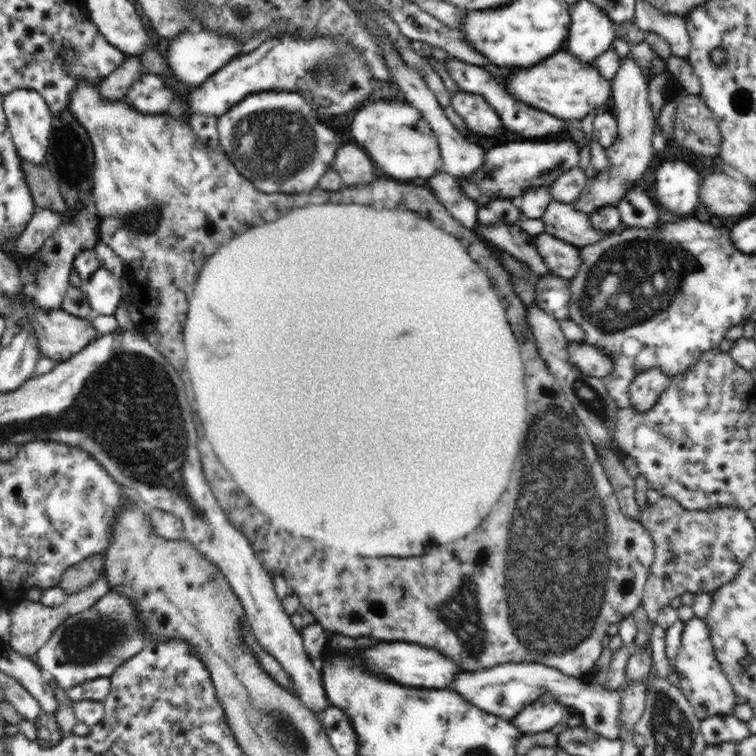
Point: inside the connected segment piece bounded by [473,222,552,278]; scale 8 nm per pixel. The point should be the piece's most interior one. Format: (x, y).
(509, 238)

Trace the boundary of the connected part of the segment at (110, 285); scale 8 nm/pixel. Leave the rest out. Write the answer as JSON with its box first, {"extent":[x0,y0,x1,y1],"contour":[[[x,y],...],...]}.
{"extent":[81,266,120,316],"contour":[[[102,266],[83,284],[81,290],[91,304],[94,314],[112,316],[120,304],[120,280]]]}

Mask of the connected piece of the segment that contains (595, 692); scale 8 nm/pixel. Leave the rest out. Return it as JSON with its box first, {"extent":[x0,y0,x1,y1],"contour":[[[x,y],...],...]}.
{"extent":[450,662,622,740],"contour":[[[506,662],[492,668],[464,671],[458,673],[451,682],[450,690],[458,692],[470,704],[506,720],[514,719],[522,709],[532,705],[543,695],[552,695],[560,705],[576,712],[574,716],[581,726],[596,732],[603,738],[616,740],[622,738],[619,717],[621,716],[621,693],[606,690],[593,680],[584,681],[566,676],[555,668],[537,662]]]}

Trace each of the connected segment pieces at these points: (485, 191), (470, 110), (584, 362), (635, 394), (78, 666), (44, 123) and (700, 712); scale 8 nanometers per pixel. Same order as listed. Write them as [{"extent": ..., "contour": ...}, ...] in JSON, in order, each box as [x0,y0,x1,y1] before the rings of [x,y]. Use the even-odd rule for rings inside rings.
[{"extent":[459,136,580,203],"contour":[[[568,136],[548,138],[544,139],[544,142],[512,142],[512,144],[496,145],[485,152],[483,165],[474,174],[469,177],[459,177],[459,186],[472,200],[479,203],[486,201],[486,196],[494,196],[494,194],[501,196],[502,199],[513,200],[532,188],[551,186],[563,172],[578,167],[580,148],[580,140],[572,140]]]},{"extent":[451,91,506,137],"contour":[[[464,91],[452,93],[451,106],[474,134],[493,137],[506,130],[496,109],[480,94]]]},{"extent":[570,341,612,378],"contour":[[[570,341],[570,364],[584,375],[604,378],[611,370],[612,359],[604,352],[584,342]]]},{"extent":[629,368,670,412],"contour":[[[650,368],[640,372],[629,388],[630,407],[638,412],[646,412],[652,408],[660,395],[666,390],[670,380],[659,368]]]},{"extent":[37,587,146,692],"contour":[[[114,587],[88,610],[68,616],[38,650],[37,664],[52,676],[60,690],[66,692],[81,682],[109,677],[118,666],[138,654],[146,643],[140,615],[132,599]]]},{"extent":[2,88,54,164],"contour":[[[18,88],[2,96],[2,106],[18,156],[31,164],[42,164],[46,156],[46,148],[48,148],[48,134],[52,130],[52,116],[54,115],[44,98],[35,90]]]},{"extent":[672,617,740,721],"contour":[[[693,617],[685,622],[681,645],[672,664],[677,671],[679,688],[700,721],[710,716],[730,715],[740,702],[715,657],[710,629],[705,619]]]}]

